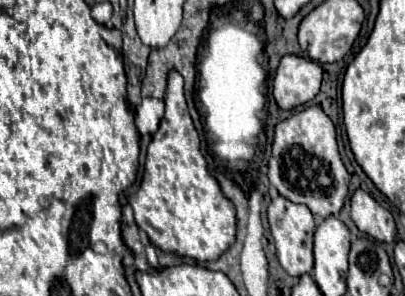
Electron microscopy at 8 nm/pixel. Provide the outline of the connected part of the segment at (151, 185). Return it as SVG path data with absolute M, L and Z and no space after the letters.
M169 70L167 74L165 114L159 130L151 136L139 190L127 200L137 226L165 252L209 262L217 260L235 242L235 206L223 196L217 180L207 172L207 162L199 150L199 136L183 96L183 76L177 70Z

